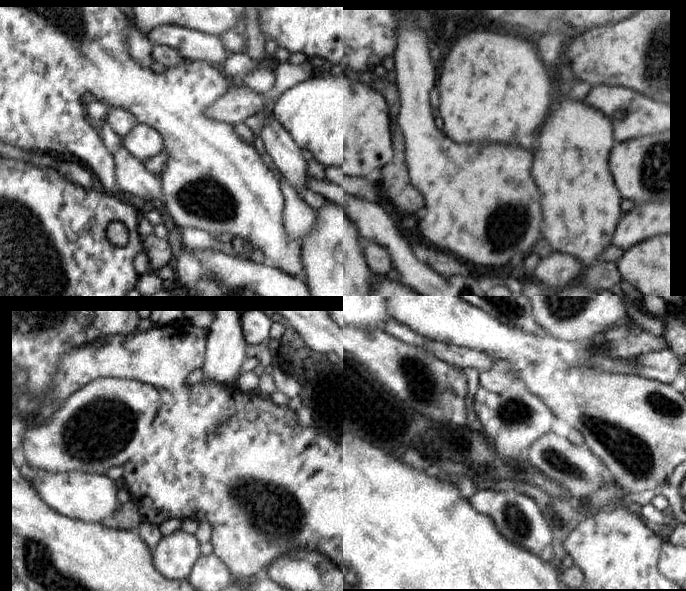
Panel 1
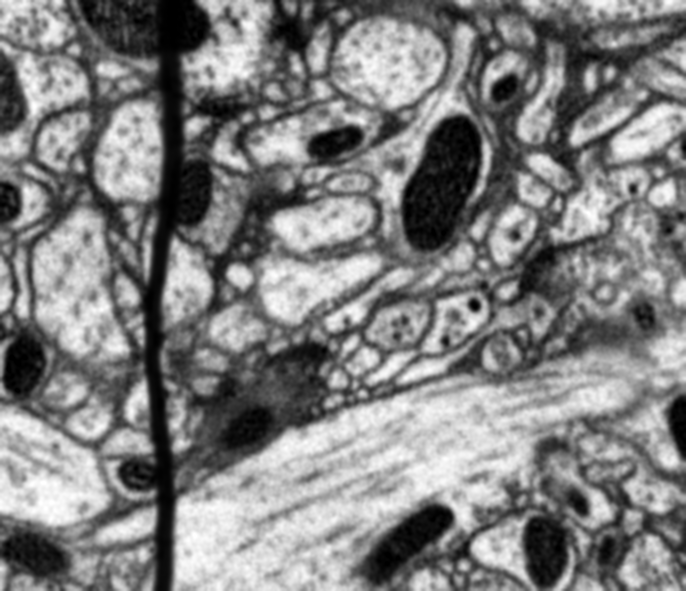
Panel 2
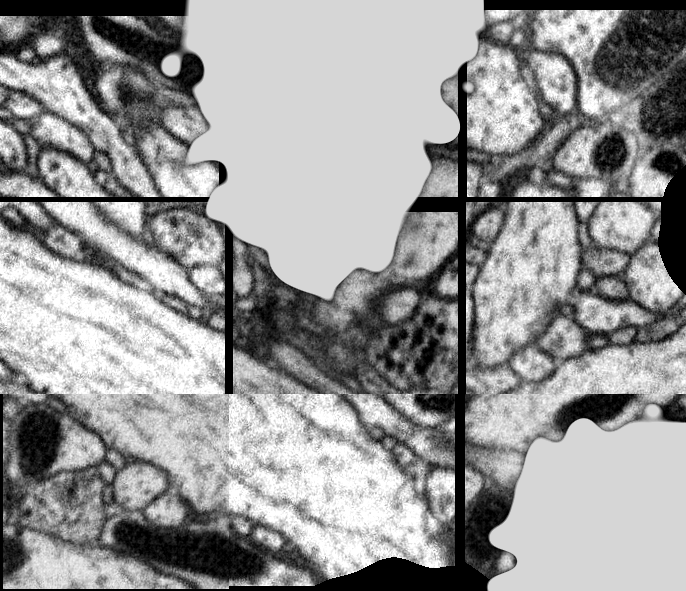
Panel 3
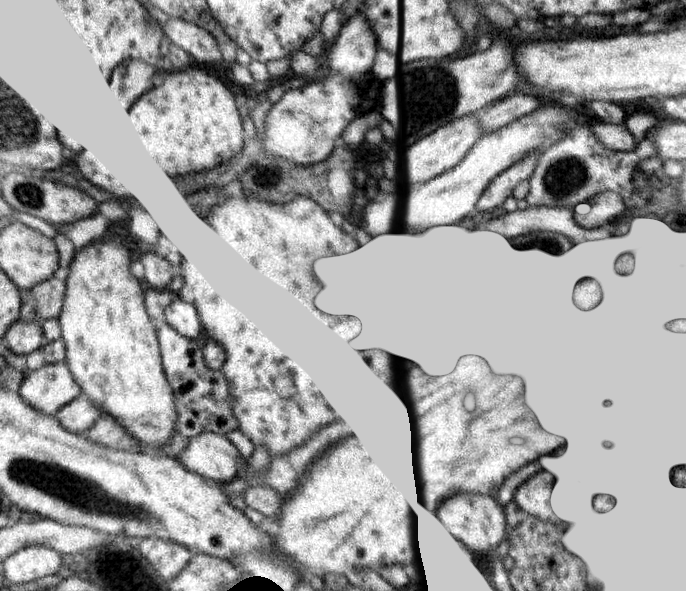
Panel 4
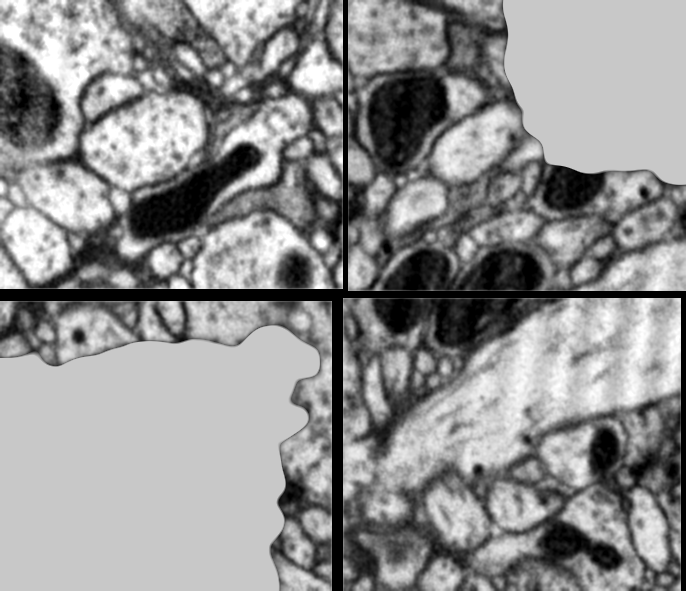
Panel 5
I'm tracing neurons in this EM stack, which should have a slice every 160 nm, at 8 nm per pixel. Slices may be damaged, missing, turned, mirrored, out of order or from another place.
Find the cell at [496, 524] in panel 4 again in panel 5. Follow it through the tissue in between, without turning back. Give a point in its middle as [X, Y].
[462, 523]

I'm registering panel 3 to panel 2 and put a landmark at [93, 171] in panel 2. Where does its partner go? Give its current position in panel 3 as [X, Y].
[532, 111]

